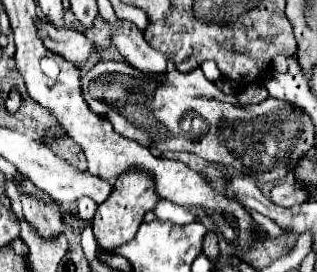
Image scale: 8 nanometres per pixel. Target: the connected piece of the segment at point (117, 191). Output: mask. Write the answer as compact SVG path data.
M133 168L133 170L127 170L125 176L119 176L117 182L113 184L109 198L97 208L97 214L93 220L93 232L99 248L103 248L105 252L111 252L113 248L129 242L135 236L139 224L143 222L145 212L153 210L157 202L159 202L159 196L155 192L153 176L149 176L149 172L141 168Z

